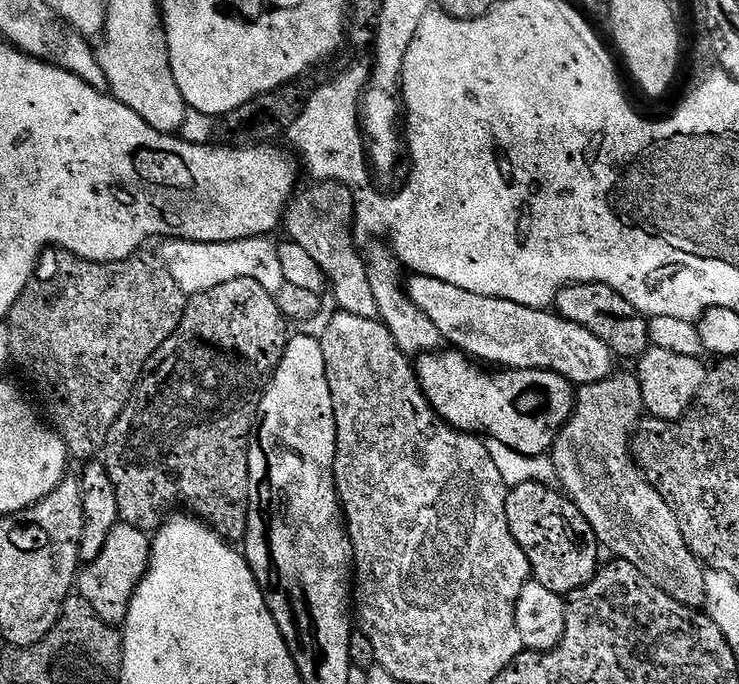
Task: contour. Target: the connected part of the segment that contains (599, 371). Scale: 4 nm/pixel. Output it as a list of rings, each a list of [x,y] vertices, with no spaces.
[[[413,275],[406,284],[406,291],[414,306],[438,326],[441,337],[448,340],[453,349],[459,350],[465,356],[476,362],[483,362],[488,366],[499,366],[504,370],[542,370],[556,372],[565,376],[573,385],[583,386],[596,384],[613,375],[612,363],[614,357],[610,349],[588,330],[576,326],[570,321],[548,310],[537,310],[518,306],[509,300],[501,300],[494,296],[479,296],[470,294],[466,290],[458,290],[458,286],[450,286],[446,282],[438,282],[438,278]]]

